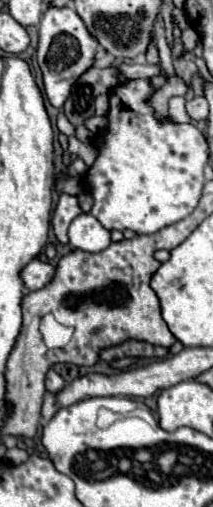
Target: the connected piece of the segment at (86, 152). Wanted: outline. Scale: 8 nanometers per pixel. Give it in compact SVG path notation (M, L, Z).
M70 137L70 145L68 145L68 149L70 149L70 153L76 153L76 155L88 165L88 169L90 169L90 167L94 165L94 161L98 159L98 149L92 147L92 145L88 145L88 143L78 141L76 137Z

